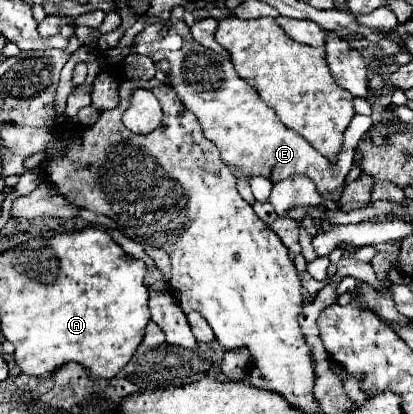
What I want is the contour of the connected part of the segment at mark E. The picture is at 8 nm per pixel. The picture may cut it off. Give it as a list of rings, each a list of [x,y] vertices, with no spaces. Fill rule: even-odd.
[[[171,19],[171,27],[165,37],[159,35],[161,27],[161,23],[145,25],[145,29],[135,37],[135,51],[151,57],[153,61],[169,61],[169,81],[173,81],[173,91],[177,93],[181,103],[195,113],[203,135],[217,145],[223,163],[245,173],[243,179],[237,179],[237,189],[247,203],[255,203],[249,187],[249,177],[253,175],[261,175],[271,183],[279,183],[293,175],[305,175],[315,183],[319,195],[335,193],[343,187],[345,175],[349,173],[353,163],[353,149],[373,125],[371,117],[353,115],[349,127],[343,133],[343,149],[339,151],[337,161],[331,163],[327,157],[317,153],[303,137],[281,125],[275,111],[257,97],[255,89],[241,81],[241,77],[237,77],[233,63],[221,53],[199,45],[191,37],[191,31],[183,19]]]

